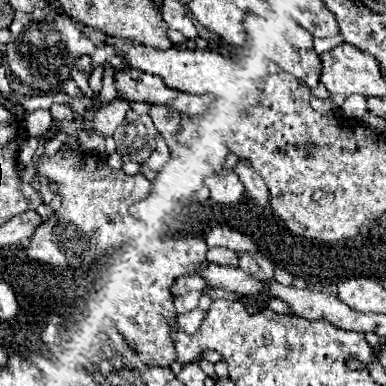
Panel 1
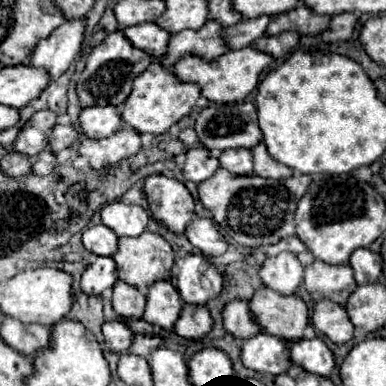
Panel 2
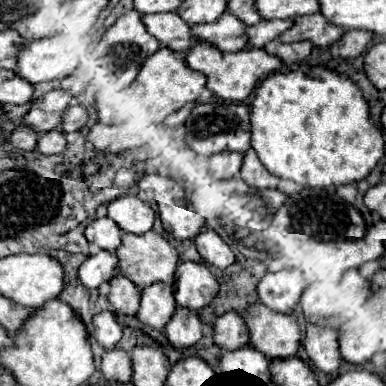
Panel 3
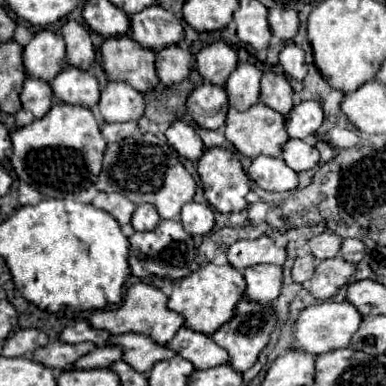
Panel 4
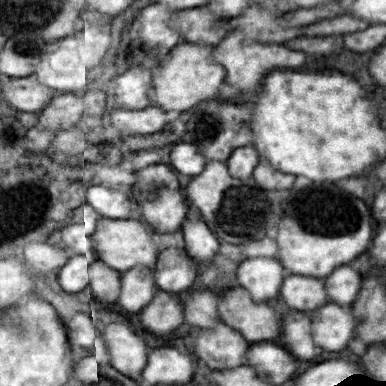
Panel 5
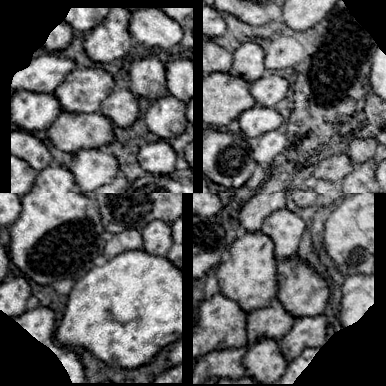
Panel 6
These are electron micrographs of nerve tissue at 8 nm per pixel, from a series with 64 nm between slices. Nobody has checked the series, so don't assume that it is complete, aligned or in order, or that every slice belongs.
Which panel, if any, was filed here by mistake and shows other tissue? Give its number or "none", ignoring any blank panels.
1

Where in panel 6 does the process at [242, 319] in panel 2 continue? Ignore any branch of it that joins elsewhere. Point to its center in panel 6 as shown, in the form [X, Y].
[121, 107]

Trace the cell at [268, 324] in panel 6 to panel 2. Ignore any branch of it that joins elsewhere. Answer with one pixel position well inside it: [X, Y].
[149, 37]

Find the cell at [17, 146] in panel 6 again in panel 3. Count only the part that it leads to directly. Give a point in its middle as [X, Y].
[322, 344]

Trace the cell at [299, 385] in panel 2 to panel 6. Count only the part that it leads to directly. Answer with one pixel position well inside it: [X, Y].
[42, 74]

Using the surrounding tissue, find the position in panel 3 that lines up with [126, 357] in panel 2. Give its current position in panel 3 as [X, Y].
[116, 351]

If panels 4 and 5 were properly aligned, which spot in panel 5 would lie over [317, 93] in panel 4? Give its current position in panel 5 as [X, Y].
[66, 299]

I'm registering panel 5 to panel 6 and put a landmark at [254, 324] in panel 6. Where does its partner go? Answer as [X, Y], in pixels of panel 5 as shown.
[222, 33]

